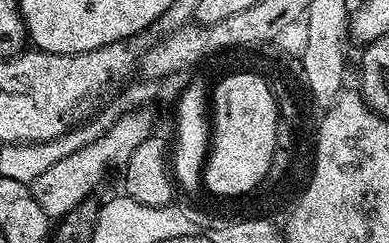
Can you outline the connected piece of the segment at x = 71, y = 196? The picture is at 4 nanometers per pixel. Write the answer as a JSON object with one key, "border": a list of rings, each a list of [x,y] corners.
{"border":[[[147,108],[129,111],[117,120],[117,124],[113,124],[105,136],[98,137],[93,143],[86,144],[85,148],[73,152],[73,156],[65,156],[65,160],[57,160],[53,168],[41,172],[41,176],[37,176],[37,180],[29,184],[33,200],[37,200],[41,212],[45,212],[45,216],[52,220],[64,218],[69,211],[92,197],[91,193],[102,184],[103,177],[114,166],[126,167],[129,156],[133,156],[133,152],[137,152],[137,147],[152,137],[149,111]]]}

